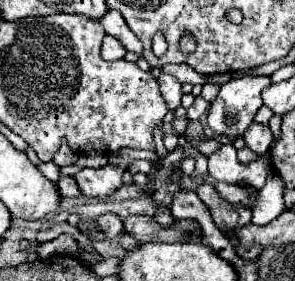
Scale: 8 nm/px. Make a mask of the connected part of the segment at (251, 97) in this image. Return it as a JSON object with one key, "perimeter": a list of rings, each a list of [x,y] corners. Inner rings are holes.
{"perimeter":[[[245,75],[245,77],[235,77],[231,81],[227,81],[225,85],[221,85],[219,95],[215,97],[215,101],[211,103],[209,109],[209,117],[207,123],[215,133],[221,135],[231,135],[231,137],[241,137],[247,127],[253,123],[257,109],[263,105],[261,101],[261,91],[271,85],[269,77],[257,77],[257,75]]]}

